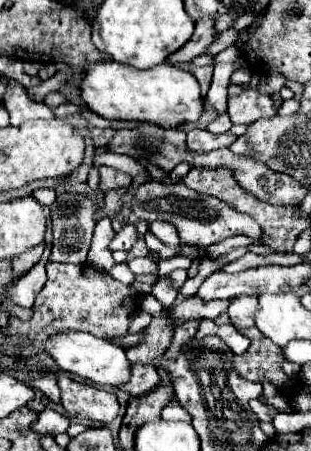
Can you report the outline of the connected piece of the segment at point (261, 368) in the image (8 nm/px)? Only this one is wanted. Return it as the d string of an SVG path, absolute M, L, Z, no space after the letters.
M261 338L253 340L243 356L235 356L235 370L253 382L267 378L275 386L285 386L287 376L281 370L283 362L285 358L281 358L281 348L269 342L269 338Z

